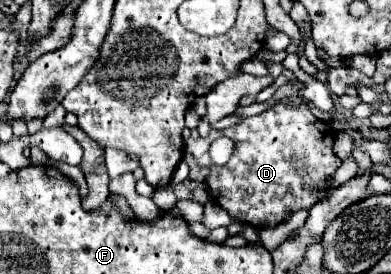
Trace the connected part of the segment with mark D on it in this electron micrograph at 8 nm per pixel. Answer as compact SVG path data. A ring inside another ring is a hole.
M307 106L269 108L231 128L211 130L207 138L189 138L185 150L195 156L201 168L209 168L205 186L209 188L211 200L227 210L229 216L255 228L273 228L289 210L311 208L315 200L325 198L311 196L311 190L323 186L341 166L341 160L333 154L333 132L325 122L315 118ZM219 136L229 136L237 142L237 148L225 166L217 166L209 158L209 144Z

